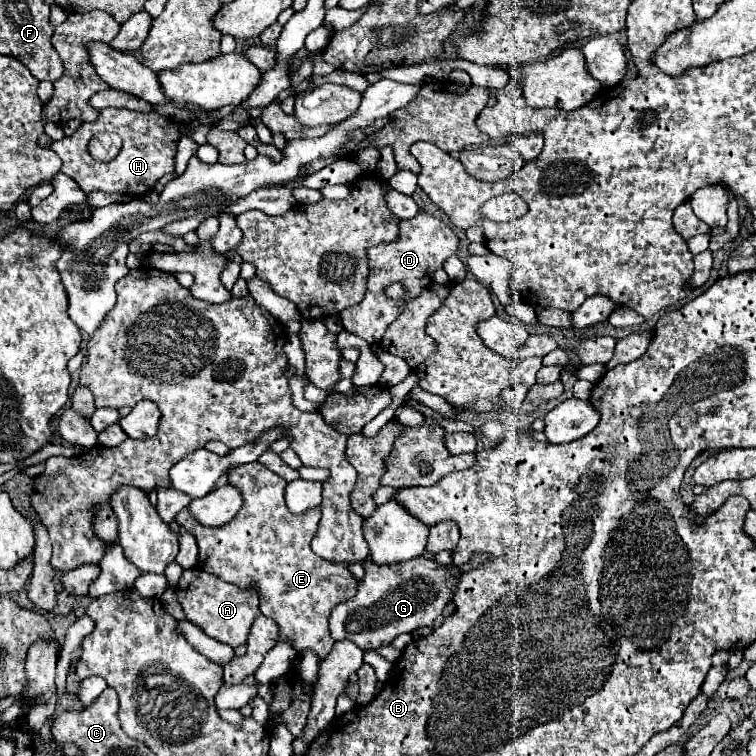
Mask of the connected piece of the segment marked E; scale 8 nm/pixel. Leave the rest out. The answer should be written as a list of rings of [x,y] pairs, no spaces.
[[[260,462],[242,464],[230,472],[230,484],[238,486],[244,504],[234,520],[220,528],[206,528],[196,522],[190,510],[182,510],[176,522],[198,540],[198,562],[202,570],[238,588],[258,588],[260,612],[280,626],[280,640],[290,638],[298,650],[312,648],[326,658],[334,646],[328,630],[332,608],[356,594],[356,580],[344,564],[316,556],[310,542],[318,530],[320,508],[292,514],[284,504],[284,480]]]

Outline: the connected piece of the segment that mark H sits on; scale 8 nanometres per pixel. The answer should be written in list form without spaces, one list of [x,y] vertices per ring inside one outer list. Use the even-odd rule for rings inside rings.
[[[108,108],[102,110],[96,122],[82,124],[70,138],[62,138],[58,142],[52,142],[52,150],[62,160],[62,172],[84,190],[84,192],[120,192],[120,194],[142,194],[152,190],[156,180],[160,180],[164,174],[174,172],[174,156],[176,146],[180,140],[178,126],[156,114],[156,112],[130,112],[126,108]],[[90,130],[104,130],[104,132],[116,132],[122,138],[122,148],[116,158],[110,162],[94,160],[88,152],[90,142]]]

